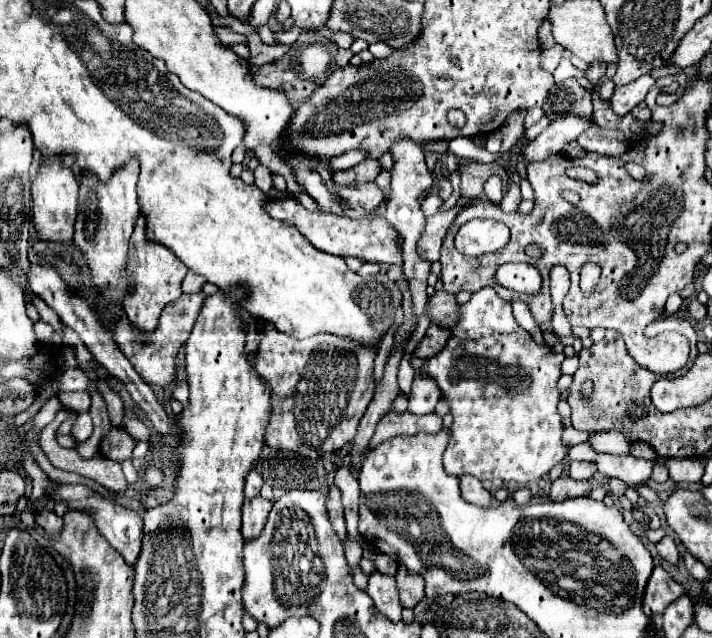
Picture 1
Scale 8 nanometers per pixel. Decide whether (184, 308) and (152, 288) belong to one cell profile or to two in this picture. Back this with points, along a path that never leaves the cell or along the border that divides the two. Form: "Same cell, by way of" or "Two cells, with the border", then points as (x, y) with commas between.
Two cells, with the border (149, 333), (153, 333), (158, 327), (162, 312), (170, 304), (178, 301), (178, 298), (181, 298), (183, 293)

